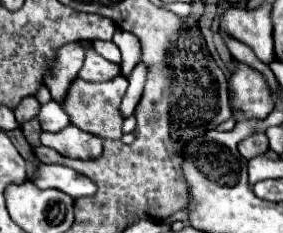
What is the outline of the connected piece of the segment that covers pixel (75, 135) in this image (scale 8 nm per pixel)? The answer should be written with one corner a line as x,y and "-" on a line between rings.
69,125
65,129
61,129
59,133
41,133
41,143
45,147
51,147
55,151
59,151
65,157
71,159
97,159
103,153
103,139
91,133
85,133
81,129
77,129
75,125

